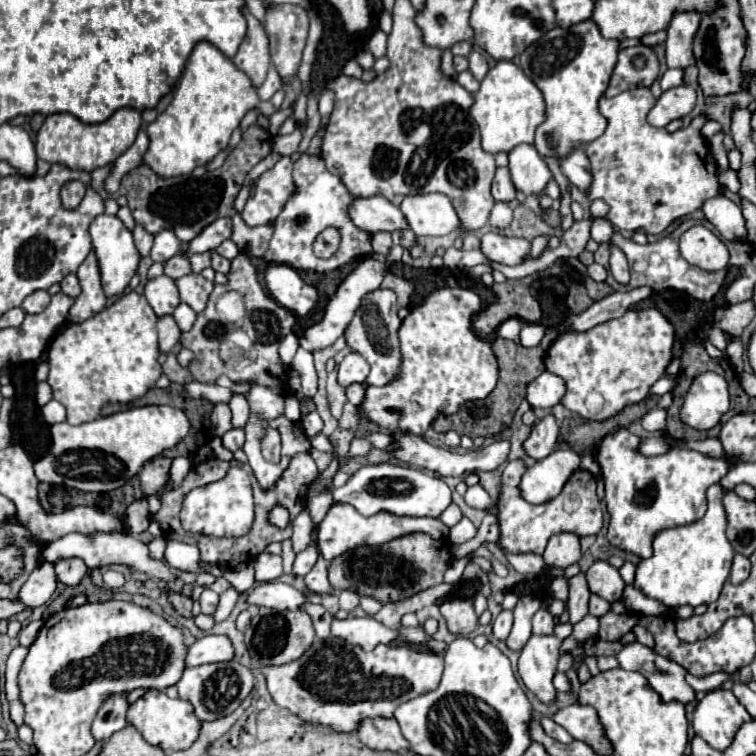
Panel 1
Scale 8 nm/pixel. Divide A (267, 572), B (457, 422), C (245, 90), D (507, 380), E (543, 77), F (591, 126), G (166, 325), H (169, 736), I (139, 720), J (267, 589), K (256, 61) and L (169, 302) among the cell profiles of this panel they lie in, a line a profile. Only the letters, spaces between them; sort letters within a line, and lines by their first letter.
A
B D
C
E F
G
H I
J
K
L

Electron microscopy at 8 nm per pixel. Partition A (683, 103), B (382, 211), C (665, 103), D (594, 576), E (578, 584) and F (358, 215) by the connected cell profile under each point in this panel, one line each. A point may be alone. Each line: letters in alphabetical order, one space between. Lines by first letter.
A C
B F
D
E

